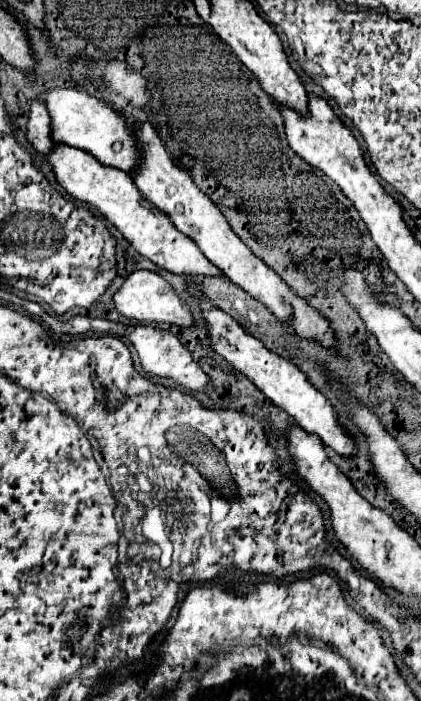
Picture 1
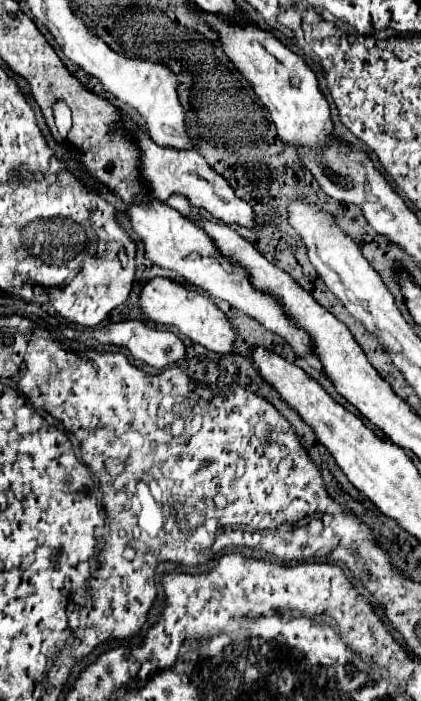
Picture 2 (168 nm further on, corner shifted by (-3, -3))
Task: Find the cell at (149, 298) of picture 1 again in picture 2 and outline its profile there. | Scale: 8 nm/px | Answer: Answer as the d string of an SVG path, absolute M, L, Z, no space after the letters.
M156 276L142 286L142 290L138 294L138 304L140 304L142 314L150 322L178 328L180 334L188 336L192 342L202 344L204 348L208 348L212 352L218 352L218 354L232 352L232 342L236 336L234 328L230 326L226 316L218 310L218 306L210 298L204 298L204 296L188 290L186 286L182 286L170 278Z

